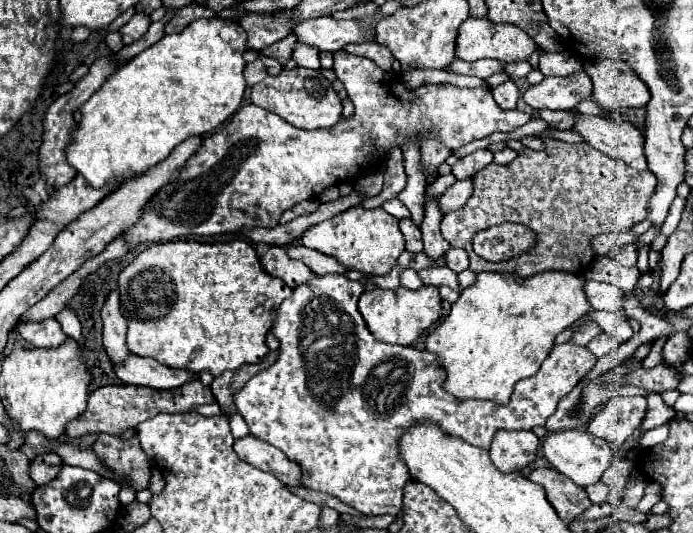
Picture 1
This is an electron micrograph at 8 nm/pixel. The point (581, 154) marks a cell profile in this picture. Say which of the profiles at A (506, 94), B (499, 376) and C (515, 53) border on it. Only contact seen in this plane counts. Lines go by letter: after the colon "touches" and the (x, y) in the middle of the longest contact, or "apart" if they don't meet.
A: apart
B: touches (531, 275)
C: apart

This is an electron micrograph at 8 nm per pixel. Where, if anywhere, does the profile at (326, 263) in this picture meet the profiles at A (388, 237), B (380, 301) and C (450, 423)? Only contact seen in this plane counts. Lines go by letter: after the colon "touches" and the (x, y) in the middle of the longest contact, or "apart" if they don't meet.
A: touches (325, 254)
B: apart
C: touches (331, 273)

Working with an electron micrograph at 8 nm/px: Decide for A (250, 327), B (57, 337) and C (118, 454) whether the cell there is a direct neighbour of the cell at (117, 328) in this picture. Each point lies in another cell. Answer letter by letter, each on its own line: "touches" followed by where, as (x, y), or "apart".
A: touches (124, 319)
B: apart
C: apart

